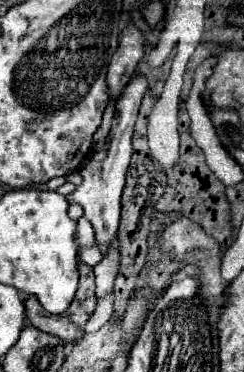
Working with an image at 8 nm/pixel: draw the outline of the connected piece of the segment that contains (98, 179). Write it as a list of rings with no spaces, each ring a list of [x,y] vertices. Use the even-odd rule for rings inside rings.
[[[142,75],[132,77],[132,81],[124,87],[124,93],[116,103],[116,113],[114,113],[114,121],[106,145],[88,157],[90,161],[84,163],[84,183],[76,187],[76,191],[68,197],[68,201],[76,201],[84,207],[84,217],[92,223],[96,233],[96,243],[102,247],[102,253],[106,253],[108,247],[118,239],[120,195],[126,183],[126,171],[132,155],[130,139],[132,139],[132,131],[134,131],[134,123],[138,117],[138,107],[144,91],[146,91],[146,79]]]

